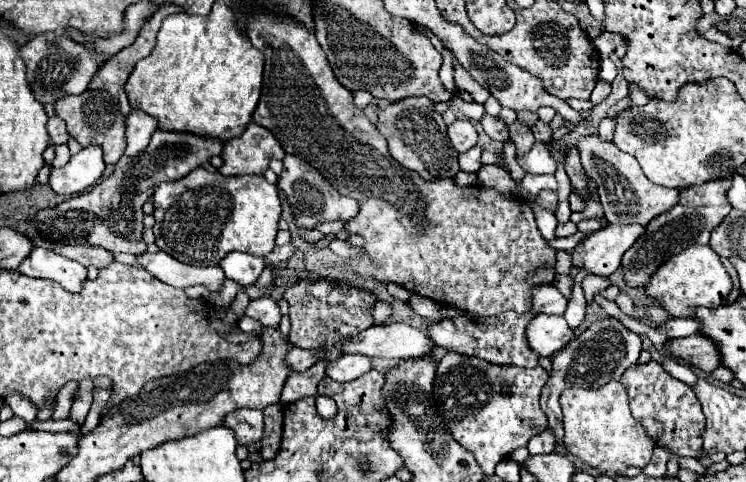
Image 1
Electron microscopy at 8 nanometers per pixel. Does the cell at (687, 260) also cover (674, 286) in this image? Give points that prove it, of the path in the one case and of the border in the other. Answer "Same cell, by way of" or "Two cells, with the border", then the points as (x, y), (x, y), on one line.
Same cell, by way of (681, 273)

